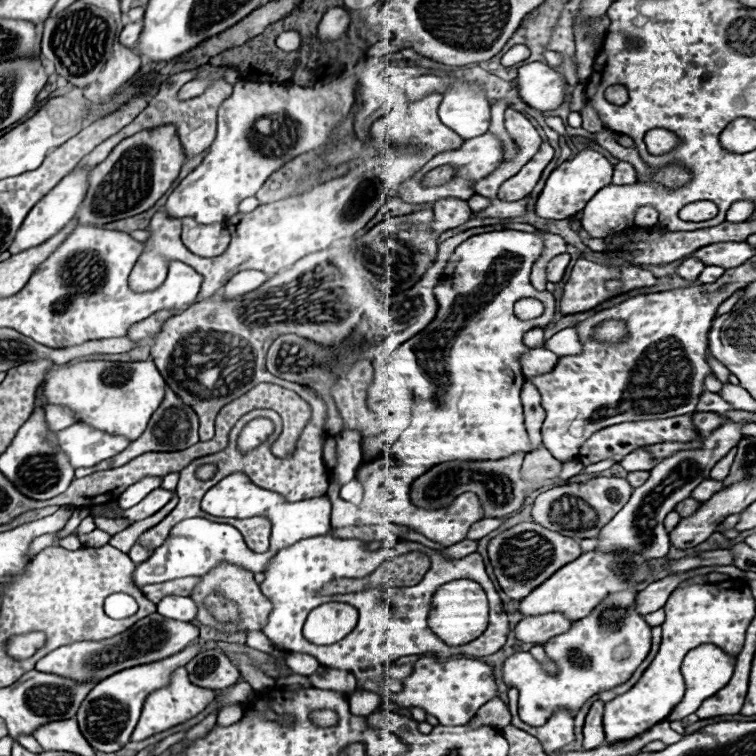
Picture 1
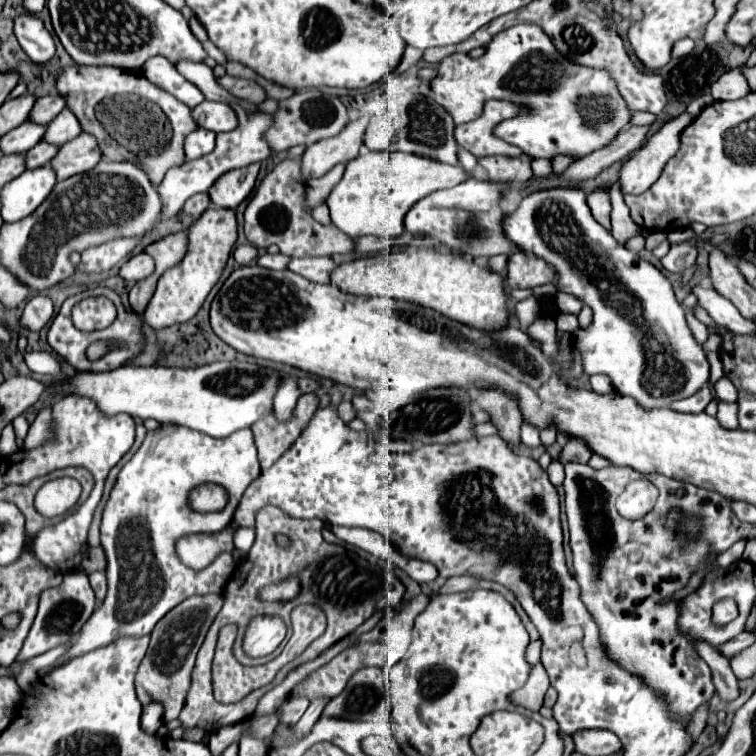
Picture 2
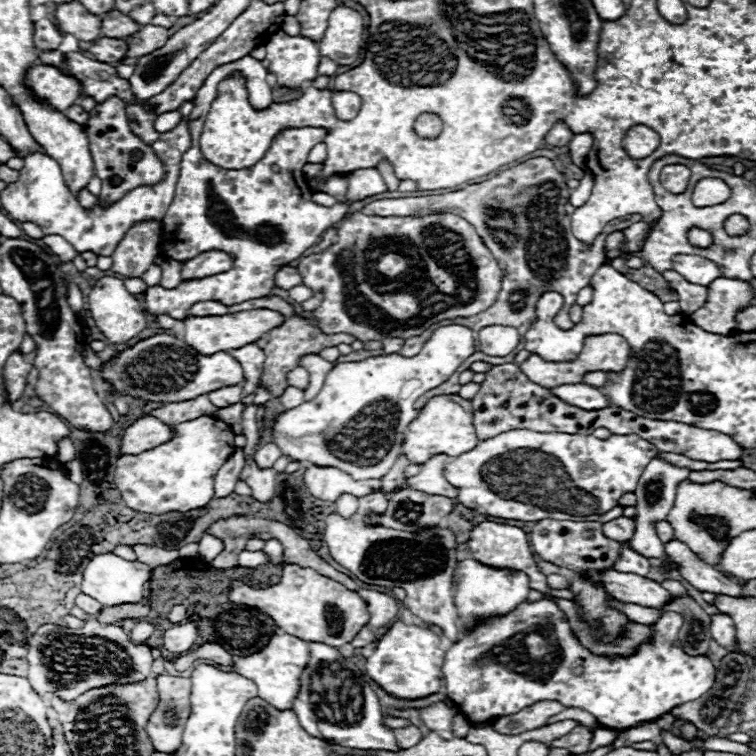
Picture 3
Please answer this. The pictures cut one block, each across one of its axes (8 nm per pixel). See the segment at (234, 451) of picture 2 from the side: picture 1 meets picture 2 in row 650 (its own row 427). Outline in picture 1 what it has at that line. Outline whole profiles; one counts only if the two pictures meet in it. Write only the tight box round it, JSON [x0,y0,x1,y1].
[56,424,130,468]

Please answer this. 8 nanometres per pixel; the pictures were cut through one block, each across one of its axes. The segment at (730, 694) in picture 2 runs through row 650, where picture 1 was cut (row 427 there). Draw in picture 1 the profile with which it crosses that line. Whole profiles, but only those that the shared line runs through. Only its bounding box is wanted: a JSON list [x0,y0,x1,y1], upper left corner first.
[692,412,726,434]

